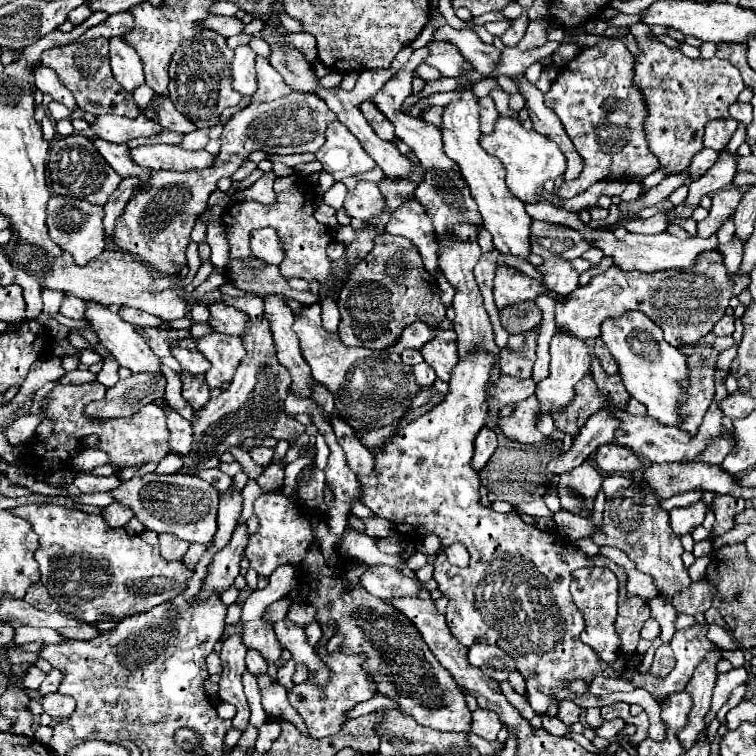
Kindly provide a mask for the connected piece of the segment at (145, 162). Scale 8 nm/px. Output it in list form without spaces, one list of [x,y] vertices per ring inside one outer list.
[[[169,144],[137,146],[131,150],[131,156],[133,162],[137,162],[139,166],[149,166],[151,170],[175,170],[175,172],[203,170],[203,168],[211,168],[217,162],[217,156],[207,150],[189,152]]]

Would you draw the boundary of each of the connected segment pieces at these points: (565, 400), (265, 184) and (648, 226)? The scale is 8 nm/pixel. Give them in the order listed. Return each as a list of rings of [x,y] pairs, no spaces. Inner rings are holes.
[[[555,334],[551,340],[551,364],[549,364],[549,376],[537,384],[537,400],[541,406],[541,412],[537,414],[537,422],[541,420],[543,414],[557,414],[561,410],[565,410],[573,398],[575,398],[575,384],[589,374],[589,366],[591,366],[591,358],[589,358],[589,348],[585,342],[577,340],[577,338],[569,338],[569,334]]]
[[[269,172],[269,174],[263,174],[253,186],[239,190],[239,192],[231,192],[231,203],[255,200],[255,202],[261,202],[267,208],[275,206],[277,204],[277,196],[275,196],[275,190],[273,190],[275,178],[277,178],[275,172]]]
[[[660,213],[648,219],[635,218],[625,221],[622,226],[631,233],[657,234],[666,230],[667,217]]]

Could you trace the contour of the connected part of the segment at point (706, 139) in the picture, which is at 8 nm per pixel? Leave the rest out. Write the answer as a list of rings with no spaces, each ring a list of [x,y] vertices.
[[[721,118],[721,120],[713,120],[705,126],[705,136],[703,136],[703,144],[707,148],[713,150],[721,150],[721,146],[727,146],[727,142],[731,140],[733,132],[737,130],[737,122],[733,118]]]

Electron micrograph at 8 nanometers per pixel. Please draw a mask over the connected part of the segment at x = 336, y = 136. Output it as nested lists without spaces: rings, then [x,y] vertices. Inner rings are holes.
[[[333,122],[325,136],[327,142],[315,156],[323,164],[323,170],[329,172],[335,180],[357,176],[377,166],[373,158],[361,148],[357,138],[349,134],[349,130],[345,130],[343,124]]]

